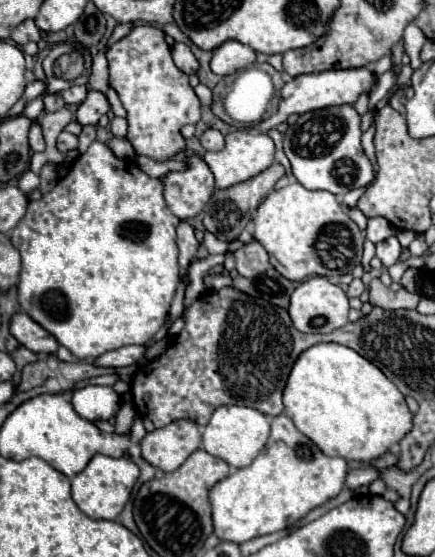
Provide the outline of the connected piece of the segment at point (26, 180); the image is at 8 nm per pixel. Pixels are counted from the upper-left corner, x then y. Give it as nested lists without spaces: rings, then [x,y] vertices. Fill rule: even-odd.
[[[30,169],[28,171],[24,171],[22,175],[20,175],[20,179],[18,179],[18,187],[20,187],[20,191],[24,193],[24,195],[28,195],[28,193],[32,193],[36,187],[39,187],[40,177],[36,173],[32,173]]]

